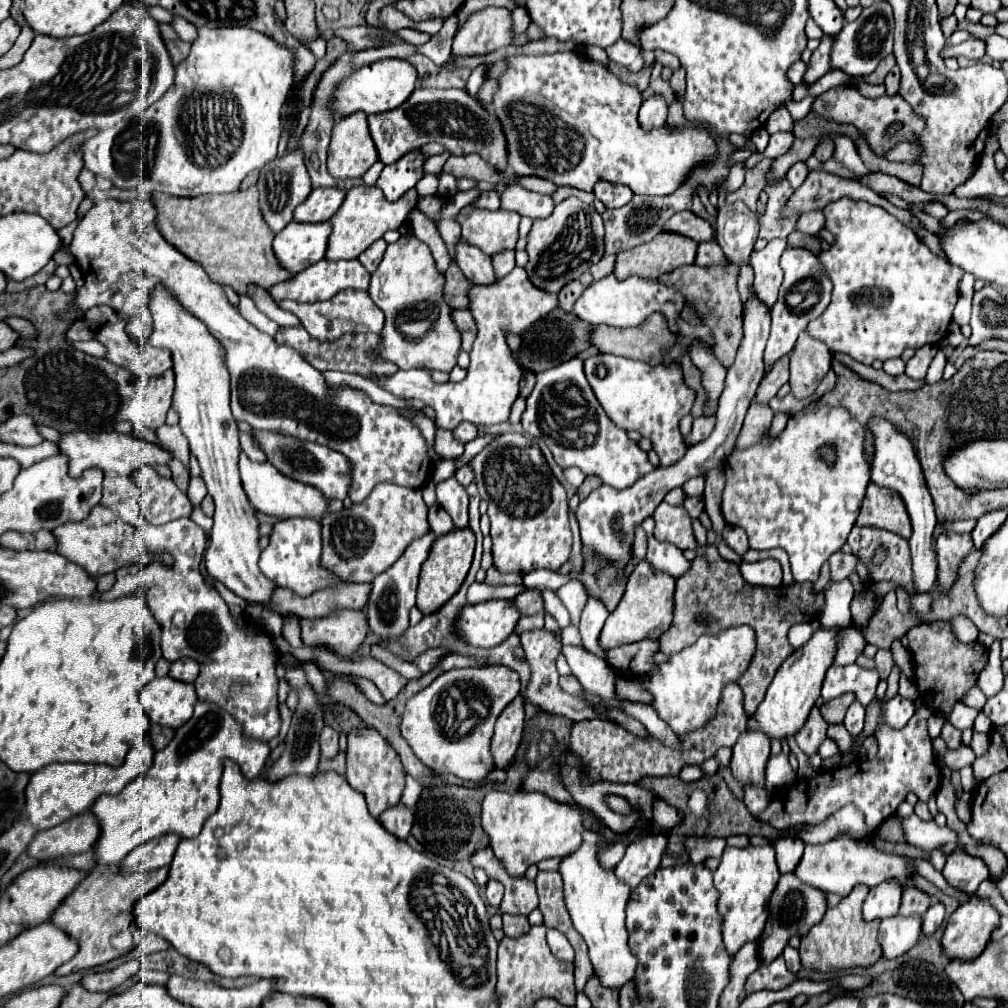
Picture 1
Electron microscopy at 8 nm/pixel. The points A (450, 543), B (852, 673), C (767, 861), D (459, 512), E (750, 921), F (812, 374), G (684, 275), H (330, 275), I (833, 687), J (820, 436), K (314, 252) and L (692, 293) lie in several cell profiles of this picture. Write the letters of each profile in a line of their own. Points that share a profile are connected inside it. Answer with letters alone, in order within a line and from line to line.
A
B I
C E
D
F
G L
H
J
K

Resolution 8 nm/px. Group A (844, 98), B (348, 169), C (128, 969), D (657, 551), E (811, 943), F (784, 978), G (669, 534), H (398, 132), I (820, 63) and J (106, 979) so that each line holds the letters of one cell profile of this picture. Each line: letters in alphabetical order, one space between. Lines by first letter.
A
B
C J
D
E
F
G
H
I

